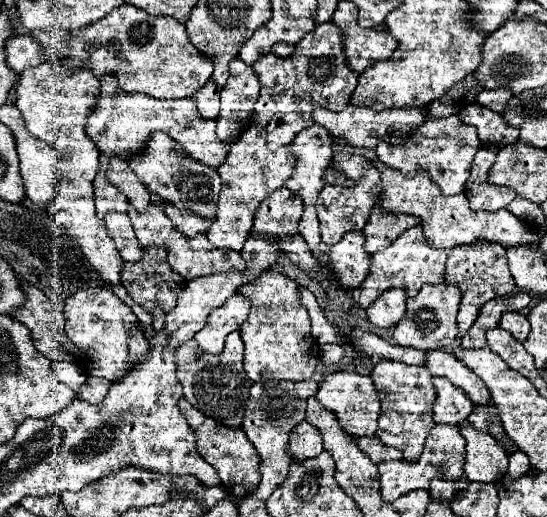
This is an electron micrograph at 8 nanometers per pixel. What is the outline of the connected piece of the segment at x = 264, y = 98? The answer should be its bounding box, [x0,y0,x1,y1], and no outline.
[252,22,358,150]

